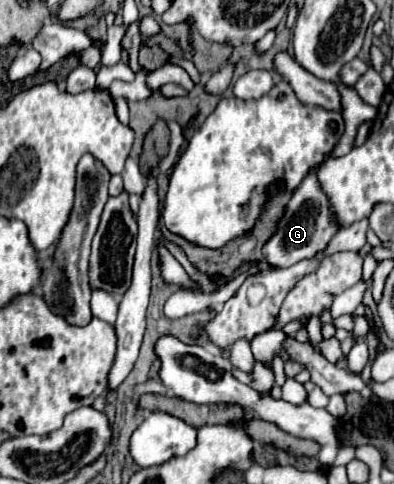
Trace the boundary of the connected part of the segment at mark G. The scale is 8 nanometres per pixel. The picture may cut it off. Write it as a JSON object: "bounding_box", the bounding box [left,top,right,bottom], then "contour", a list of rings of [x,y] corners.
{"bounding_box":[261,167,339,269],"contour":[[[313,167],[307,177],[301,181],[301,185],[293,191],[293,197],[291,201],[287,203],[285,207],[285,213],[283,217],[279,219],[277,223],[277,229],[275,233],[271,235],[271,239],[261,247],[261,253],[263,253],[263,259],[273,267],[273,269],[287,269],[303,259],[311,259],[319,253],[323,253],[331,241],[331,237],[339,231],[339,225],[335,225],[335,221],[331,221],[331,209],[327,209],[327,197],[323,197],[323,189],[319,189],[319,185],[315,185],[315,169],[319,167]]]}

